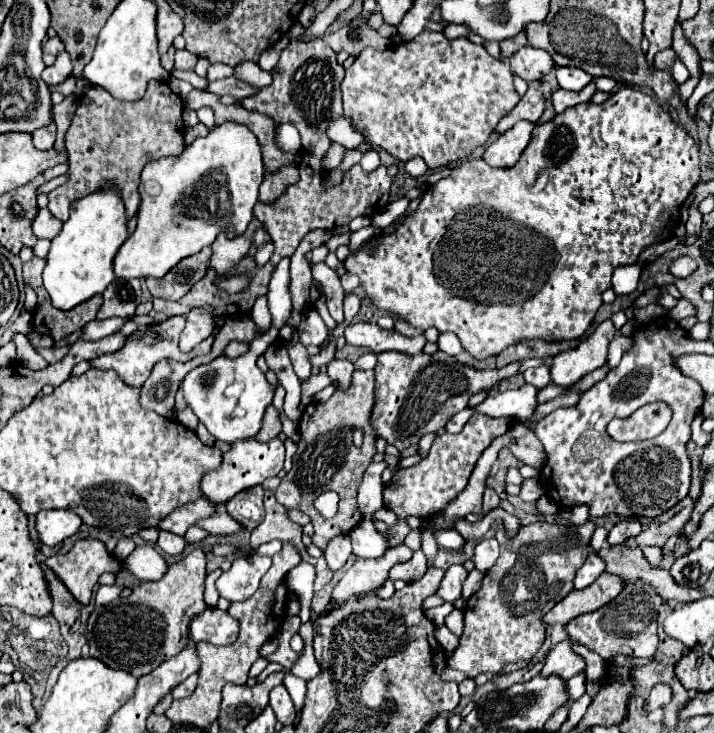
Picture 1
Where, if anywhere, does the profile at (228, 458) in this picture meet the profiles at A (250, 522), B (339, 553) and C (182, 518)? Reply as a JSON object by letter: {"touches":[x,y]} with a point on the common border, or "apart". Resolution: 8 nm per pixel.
{"A":{"touches":[238,493]},"B":"apart","C":{"touches":[210,502]}}

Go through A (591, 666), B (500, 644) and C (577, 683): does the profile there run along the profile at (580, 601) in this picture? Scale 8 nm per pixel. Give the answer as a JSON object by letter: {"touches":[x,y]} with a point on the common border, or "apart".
{"A":"apart","B":{"touches":[554,606]},"C":"apart"}

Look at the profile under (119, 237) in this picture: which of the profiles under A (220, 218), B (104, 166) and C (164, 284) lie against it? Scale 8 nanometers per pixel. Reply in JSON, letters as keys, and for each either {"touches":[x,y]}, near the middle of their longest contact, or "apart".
{"A":{"touches":[115,255]},"B":{"touches":[99,191]},"C":"apart"}

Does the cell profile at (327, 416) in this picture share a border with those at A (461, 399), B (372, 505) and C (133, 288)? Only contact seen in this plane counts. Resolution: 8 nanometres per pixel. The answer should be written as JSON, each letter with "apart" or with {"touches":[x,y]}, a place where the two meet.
{"A":{"touches":[374,404]},"B":{"touches":[366,466]},"C":"apart"}

